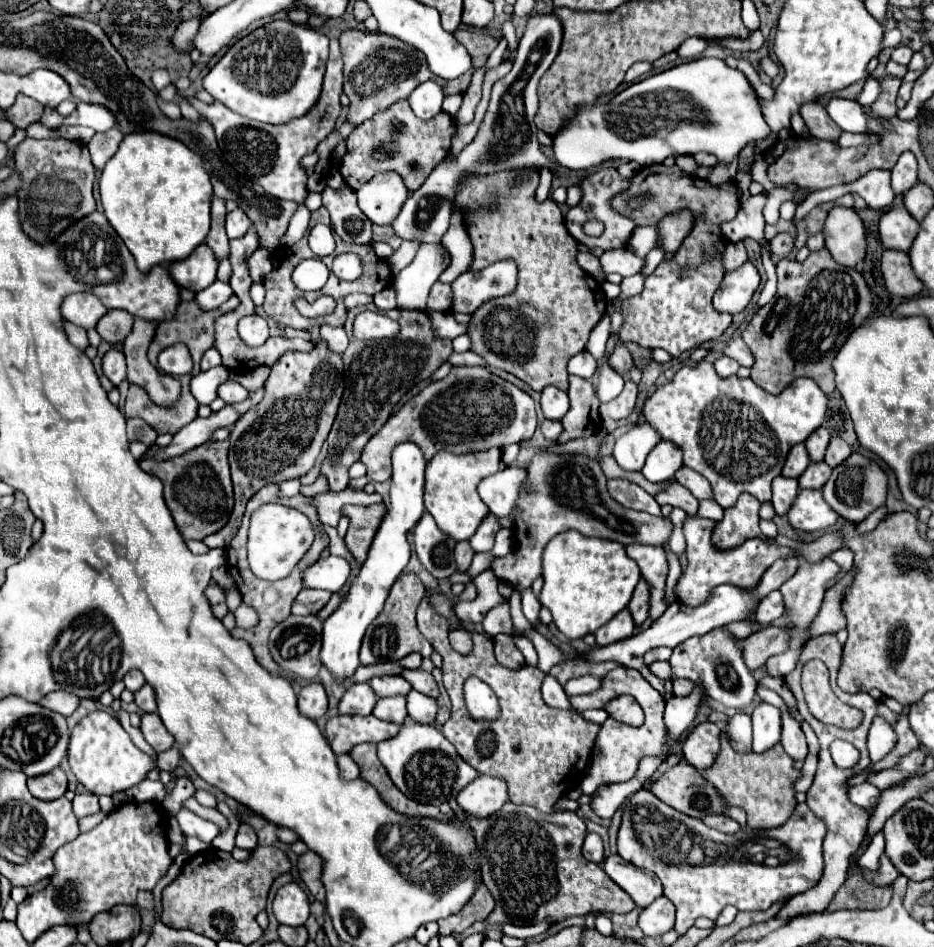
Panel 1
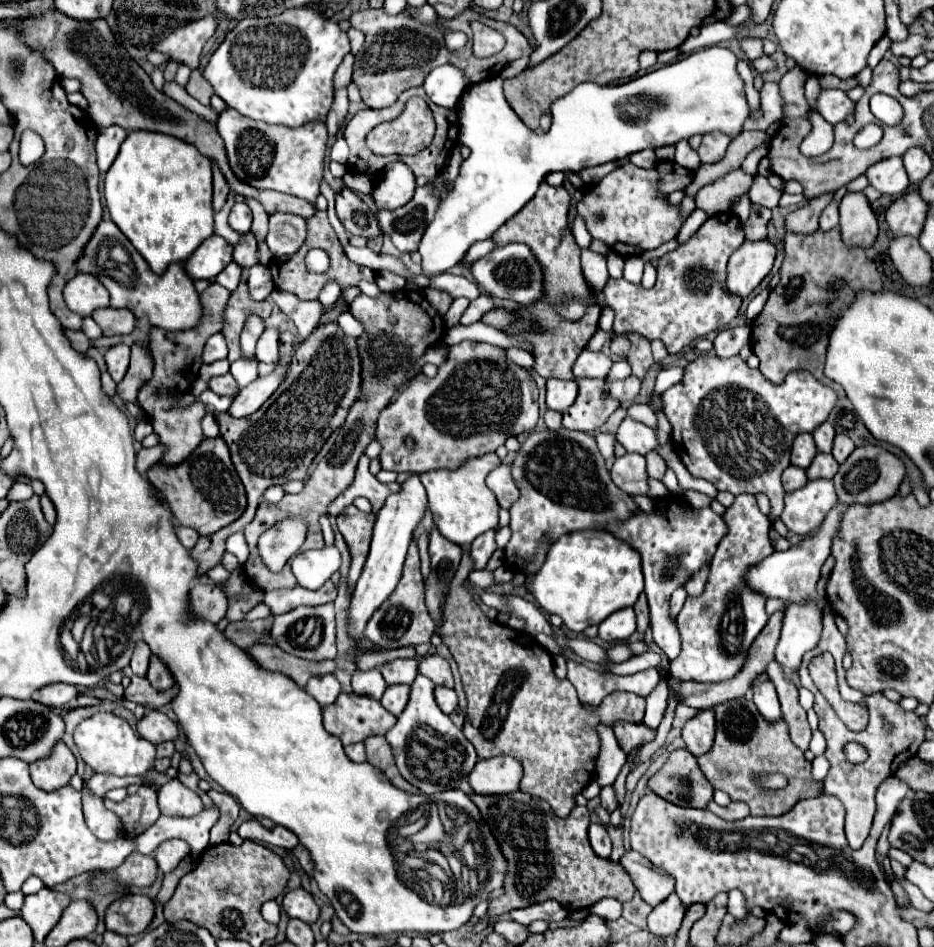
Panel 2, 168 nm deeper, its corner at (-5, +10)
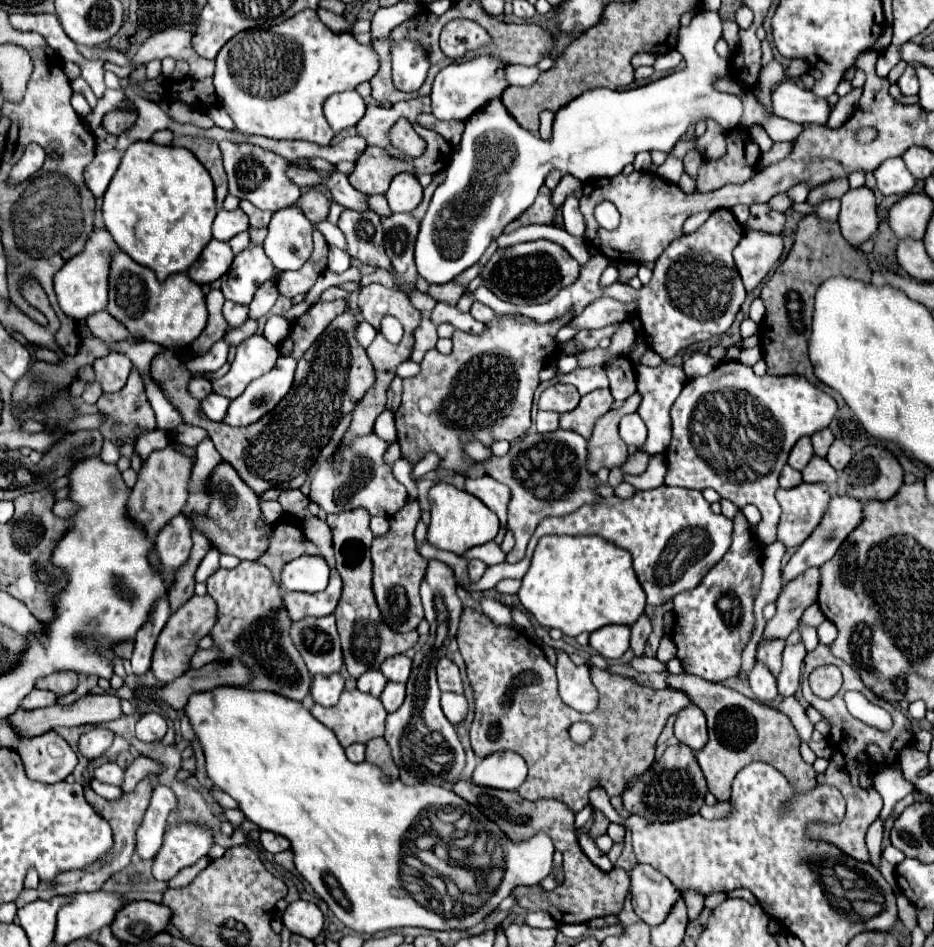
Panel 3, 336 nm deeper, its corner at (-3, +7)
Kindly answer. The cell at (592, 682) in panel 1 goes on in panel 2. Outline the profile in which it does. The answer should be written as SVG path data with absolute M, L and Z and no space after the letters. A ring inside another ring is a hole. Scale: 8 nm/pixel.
M613 645L611 649L607 649L607 655L609 655L609 659L611 659L611 661L621 663L621 661L631 659L635 653L633 653L627 645Z

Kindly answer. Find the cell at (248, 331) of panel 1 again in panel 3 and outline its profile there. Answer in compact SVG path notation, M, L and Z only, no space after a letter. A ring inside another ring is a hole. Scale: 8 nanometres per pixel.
M253 334L249 340L243 340L237 346L237 356L231 370L221 380L213 382L213 392L231 400L237 398L251 380L269 372L277 358L277 346L269 344L261 334Z

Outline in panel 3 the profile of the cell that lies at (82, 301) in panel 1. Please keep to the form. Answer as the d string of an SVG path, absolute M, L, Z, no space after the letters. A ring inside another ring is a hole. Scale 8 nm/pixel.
M93 230L93 236L89 238L85 250L71 258L61 272L55 274L55 292L61 310L67 316L73 316L75 320L83 320L93 312L99 312L107 306L107 276L109 276L109 252L113 252L117 244L113 244L113 238L107 230Z

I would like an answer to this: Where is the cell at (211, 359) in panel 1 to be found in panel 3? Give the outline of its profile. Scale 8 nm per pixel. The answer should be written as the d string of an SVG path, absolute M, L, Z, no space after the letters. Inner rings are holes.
M219 340L213 344L213 348L203 354L203 356L195 356L193 360L189 360L187 368L193 372L193 374L203 374L203 372L215 372L219 370L225 360L227 360L227 352L229 352L229 346L225 344L225 340Z

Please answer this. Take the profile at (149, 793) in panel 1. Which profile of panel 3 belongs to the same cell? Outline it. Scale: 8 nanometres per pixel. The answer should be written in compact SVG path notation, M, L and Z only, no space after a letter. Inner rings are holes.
M105 762L101 766L95 768L93 778L103 782L103 784L113 784L113 786L121 786L123 784L123 770L115 764L115 762Z

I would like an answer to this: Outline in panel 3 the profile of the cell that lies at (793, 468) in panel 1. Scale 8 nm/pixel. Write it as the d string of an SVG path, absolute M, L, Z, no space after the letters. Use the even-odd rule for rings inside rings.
M803 436L803 438L793 446L793 450L791 450L791 454L789 454L789 466L795 468L795 470L803 470L803 468L809 464L811 458L813 458L811 440L809 440L809 436Z

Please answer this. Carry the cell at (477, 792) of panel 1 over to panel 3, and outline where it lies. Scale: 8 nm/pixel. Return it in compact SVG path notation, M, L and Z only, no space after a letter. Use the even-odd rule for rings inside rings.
M511 750L495 752L481 760L473 772L473 782L499 790L517 790L527 778L525 760Z

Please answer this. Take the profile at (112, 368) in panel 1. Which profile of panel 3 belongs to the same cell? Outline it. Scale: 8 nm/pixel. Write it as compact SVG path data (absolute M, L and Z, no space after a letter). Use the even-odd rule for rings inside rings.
M111 352L103 358L97 358L93 362L93 368L95 368L97 382L101 382L103 386L103 392L117 392L125 386L133 364L125 354Z

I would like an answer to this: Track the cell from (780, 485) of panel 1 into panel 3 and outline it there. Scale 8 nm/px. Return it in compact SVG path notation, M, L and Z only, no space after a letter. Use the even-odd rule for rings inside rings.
M789 466L783 468L781 478L779 478L781 488L795 488L795 486L801 484L801 482L803 482L803 478L801 478L801 472L799 472L799 470L793 470L793 468L789 468Z

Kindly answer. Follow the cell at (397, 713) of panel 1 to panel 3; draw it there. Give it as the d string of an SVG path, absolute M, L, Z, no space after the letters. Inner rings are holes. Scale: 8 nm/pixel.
M387 682L383 694L381 694L381 702L385 706L387 712L395 712L405 700L405 684L397 684L397 682Z

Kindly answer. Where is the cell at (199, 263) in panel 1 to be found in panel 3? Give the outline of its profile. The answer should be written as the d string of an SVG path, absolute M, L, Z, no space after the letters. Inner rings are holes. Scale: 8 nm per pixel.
M211 240L201 256L193 262L193 268L189 268L189 278L197 284L211 284L219 280L231 266L233 252L227 242Z

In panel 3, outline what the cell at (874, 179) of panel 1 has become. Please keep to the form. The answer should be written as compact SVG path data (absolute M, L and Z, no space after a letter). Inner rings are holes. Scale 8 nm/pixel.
M903 158L885 160L875 170L875 178L877 178L877 188L883 196L891 196L891 194L903 196L903 194L909 194L911 188L915 186L915 178L907 170Z

